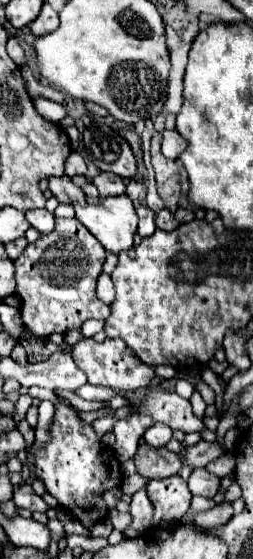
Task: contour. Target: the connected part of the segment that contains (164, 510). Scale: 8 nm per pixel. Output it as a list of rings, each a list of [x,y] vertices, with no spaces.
[[[179,474],[161,480],[149,480],[145,488],[153,504],[153,526],[171,526],[189,510],[193,496],[187,488],[187,482]]]

